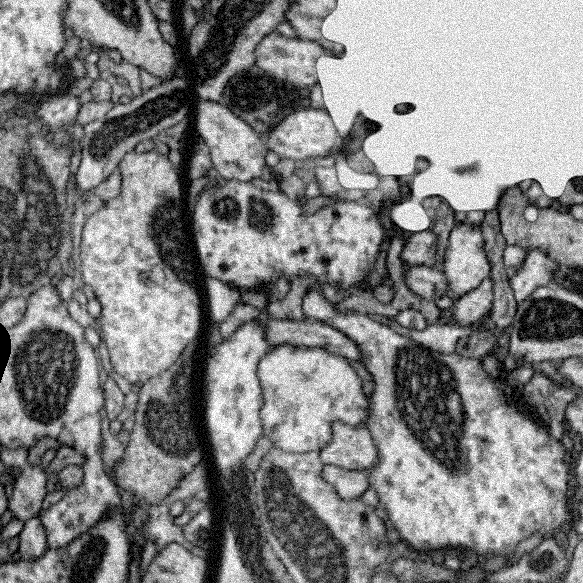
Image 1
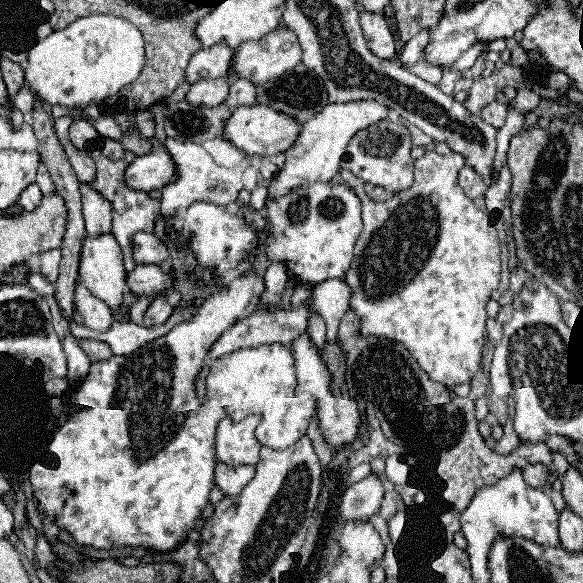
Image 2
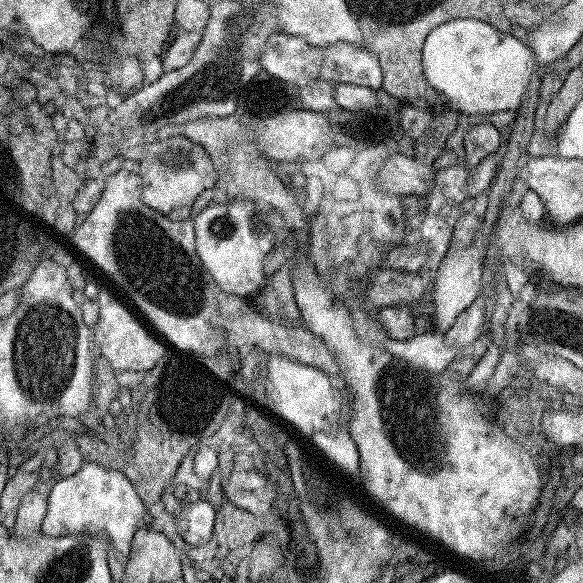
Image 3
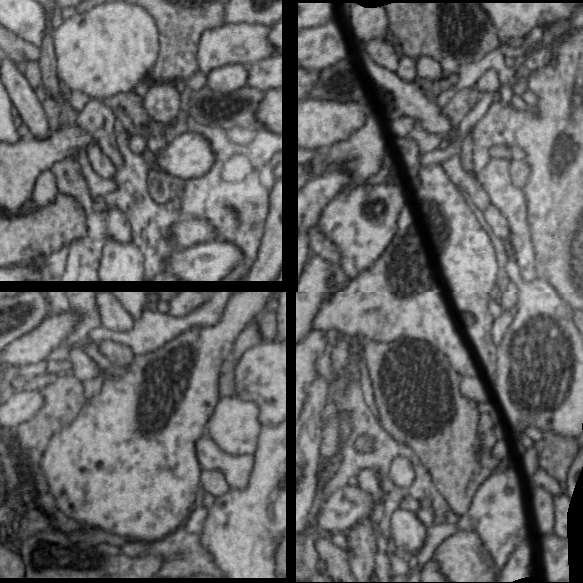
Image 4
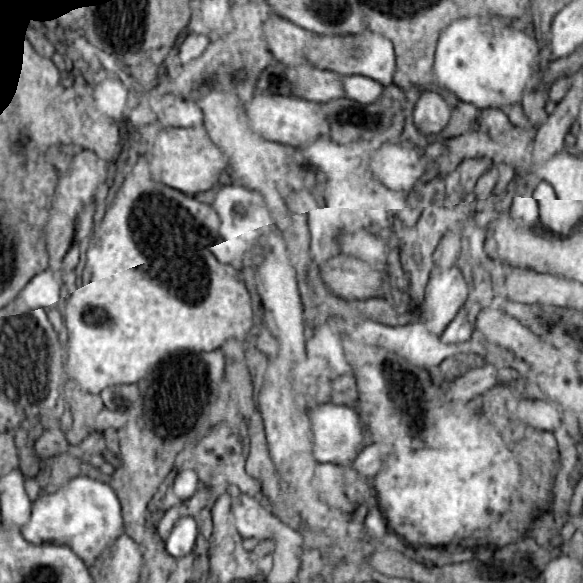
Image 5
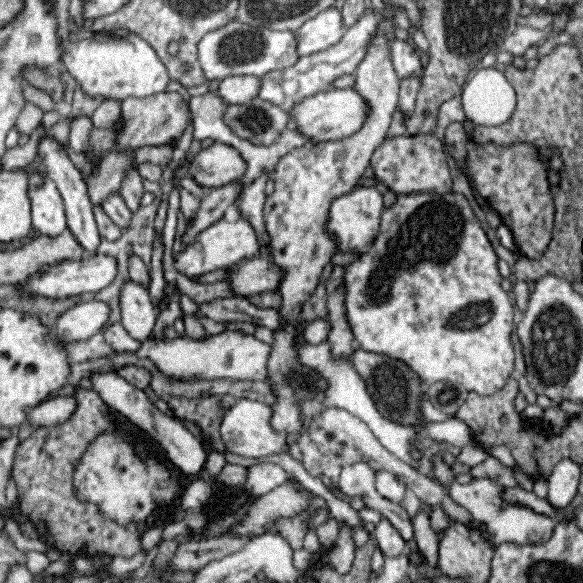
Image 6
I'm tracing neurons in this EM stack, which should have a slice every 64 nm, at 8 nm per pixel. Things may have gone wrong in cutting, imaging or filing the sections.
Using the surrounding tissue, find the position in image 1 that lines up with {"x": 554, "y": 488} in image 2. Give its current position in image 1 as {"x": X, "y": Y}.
{"x": 52, "y": 487}

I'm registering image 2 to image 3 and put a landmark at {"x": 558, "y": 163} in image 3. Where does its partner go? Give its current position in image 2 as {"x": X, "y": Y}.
{"x": 8, "y": 157}

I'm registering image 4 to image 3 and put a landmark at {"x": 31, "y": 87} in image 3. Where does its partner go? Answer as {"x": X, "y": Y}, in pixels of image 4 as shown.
{"x": 533, "y": 76}

